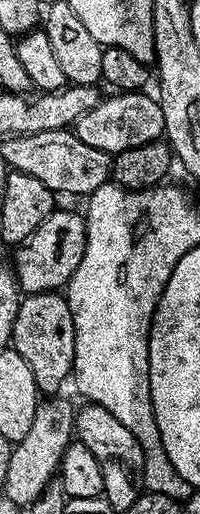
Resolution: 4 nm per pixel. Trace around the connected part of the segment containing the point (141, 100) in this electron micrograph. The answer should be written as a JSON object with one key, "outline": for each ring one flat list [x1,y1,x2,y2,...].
{"outline":[[116,91,115,96,100,99,93,110,89,110,82,118,76,120,73,125,73,131,85,146,97,146,97,150,105,150,109,153,117,153,121,150,133,150,133,146,145,146,149,142,160,139,164,135,163,127,165,126,165,114,161,114,161,106,154,95,146,96,146,91,121,92]]}

